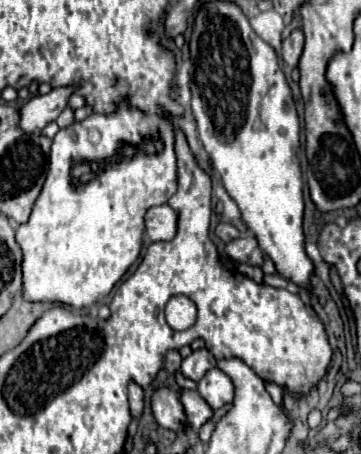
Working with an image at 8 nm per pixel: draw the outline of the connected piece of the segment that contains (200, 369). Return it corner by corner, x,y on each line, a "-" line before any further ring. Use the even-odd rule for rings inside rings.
194,350
188,358
182,360
182,372
186,378
192,378
194,382
198,382
210,368
216,366
216,358
206,350

